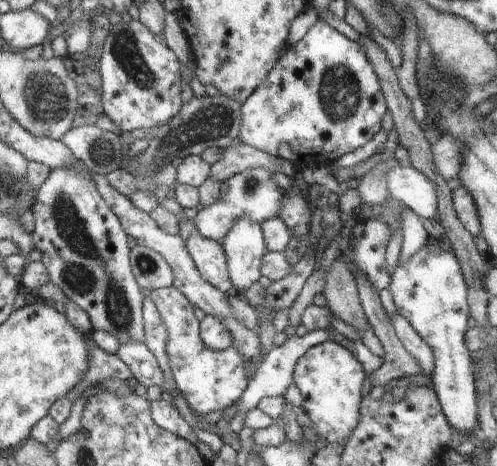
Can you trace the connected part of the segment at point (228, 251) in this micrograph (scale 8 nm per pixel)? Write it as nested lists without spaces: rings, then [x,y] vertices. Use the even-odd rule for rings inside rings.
[[[249,218],[236,219],[224,237],[222,246],[227,258],[233,293],[243,296],[262,276],[261,256],[267,250],[260,224]]]

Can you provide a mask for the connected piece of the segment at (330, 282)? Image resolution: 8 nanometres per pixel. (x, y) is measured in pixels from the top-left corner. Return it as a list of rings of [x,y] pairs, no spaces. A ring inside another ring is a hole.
[[[339,258],[335,260],[328,272],[325,289],[322,294],[327,298],[326,306],[329,307],[331,312],[352,326],[360,335],[361,340],[364,331],[369,326],[369,322],[361,307],[357,286],[355,285],[355,276]]]

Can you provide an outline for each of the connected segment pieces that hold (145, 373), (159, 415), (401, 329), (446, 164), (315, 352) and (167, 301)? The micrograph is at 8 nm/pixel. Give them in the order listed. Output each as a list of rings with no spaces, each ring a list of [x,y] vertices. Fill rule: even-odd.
[[[131,340],[128,344],[120,345],[116,354],[130,368],[140,384],[148,387],[162,383],[163,374],[159,370],[156,357],[144,342]]]
[[[163,399],[154,400],[150,403],[150,414],[153,422],[160,428],[167,430],[170,434],[178,435],[192,444],[200,445],[192,427],[182,418],[172,403]]]
[[[402,316],[391,317],[391,321],[402,346],[413,356],[421,366],[421,372],[431,380],[435,373],[435,356],[433,350],[420,338],[420,335],[411,327],[411,324]]]
[[[443,134],[439,140],[431,145],[434,166],[446,182],[460,176],[463,143],[452,135]]]
[[[333,340],[310,347],[296,363],[293,381],[304,400],[303,408],[314,422],[319,449],[328,443],[346,444],[360,418],[362,382],[365,379],[362,364],[346,347]]]
[[[174,285],[149,291],[149,296],[168,329],[166,354],[174,382],[191,408],[201,416],[224,411],[225,408],[236,404],[245,393],[248,381],[245,362],[240,353],[234,346],[225,351],[215,351],[202,342],[199,321],[194,315],[195,308]]]

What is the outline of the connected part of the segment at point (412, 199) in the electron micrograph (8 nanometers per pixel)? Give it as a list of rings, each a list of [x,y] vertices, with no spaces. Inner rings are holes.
[[[396,167],[387,174],[389,194],[396,203],[404,203],[413,214],[435,219],[437,192],[435,184],[414,167]]]

